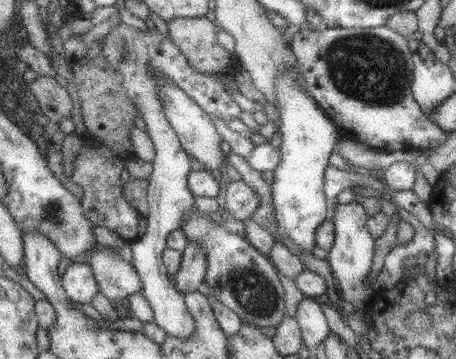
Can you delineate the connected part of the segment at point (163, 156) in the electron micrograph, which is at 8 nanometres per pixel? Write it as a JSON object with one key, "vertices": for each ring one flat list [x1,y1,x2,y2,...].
{"vertices":[[119,19,119,22,115,23,115,26,107,31,107,36,101,38,99,45,101,45,101,55,105,57,104,61,107,61,107,64,119,73,123,91,125,91,127,99,133,103,135,111,139,113,138,116,143,119,147,136,150,138,152,147,154,148,154,159,152,160,153,172,144,183,146,188,146,201,148,204,148,213,145,216,147,219,147,227,145,228,146,233,137,237,135,240,130,241,132,257,129,263,139,275,142,284,142,295,143,298,147,300,147,304,151,307,154,324,159,326,161,330,164,330,166,336,172,336,179,340,188,340,188,338,194,333,195,324,187,311,183,295,180,292,177,292,174,289,174,286,169,283,169,278,167,278,168,274,163,266,161,257,163,249,166,247,166,234,172,230,178,229,182,225,182,222,188,217,188,214,195,209,193,205,194,196,187,187,187,174,189,174,191,170,189,166,190,156,183,150,183,147,180,145,171,125,165,120,165,114,163,114,163,108,161,108,159,96,157,96,157,82,155,82,157,81,157,78,155,77,157,77,157,75,165,75,165,77,169,77,169,79,173,81,173,85,175,85,177,89,181,89,191,101,195,102,195,105,201,108,201,111,205,112,207,115,217,117,217,119,225,124,229,123,232,119,239,118,241,116,241,110,217,80,213,80,211,76,205,76,203,73,193,71,189,67,189,64,187,64,185,56,179,52,179,48,169,40,168,36,159,34,159,31,155,28,143,32,131,28,131,26,127,26,127,24]]}

